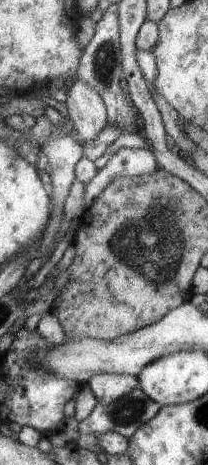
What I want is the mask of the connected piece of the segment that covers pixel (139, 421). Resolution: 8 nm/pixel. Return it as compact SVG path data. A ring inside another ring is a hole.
M139 389L114 399L110 405L102 405L100 401L88 417L78 421L80 434L102 435L102 433L118 433L124 438L149 421L159 411L159 407Z

